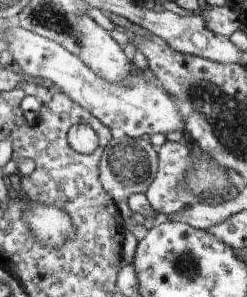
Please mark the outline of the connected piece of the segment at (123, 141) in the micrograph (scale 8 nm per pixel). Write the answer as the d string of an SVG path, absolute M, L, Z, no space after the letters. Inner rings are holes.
M126 135L115 140L111 138L103 149L101 160L99 163L99 178L104 186L106 193L112 197L117 203L118 201L126 201L132 194L145 194L150 183L154 181L156 172L158 171L158 154L156 147L152 146L150 139L147 137L131 138Z

